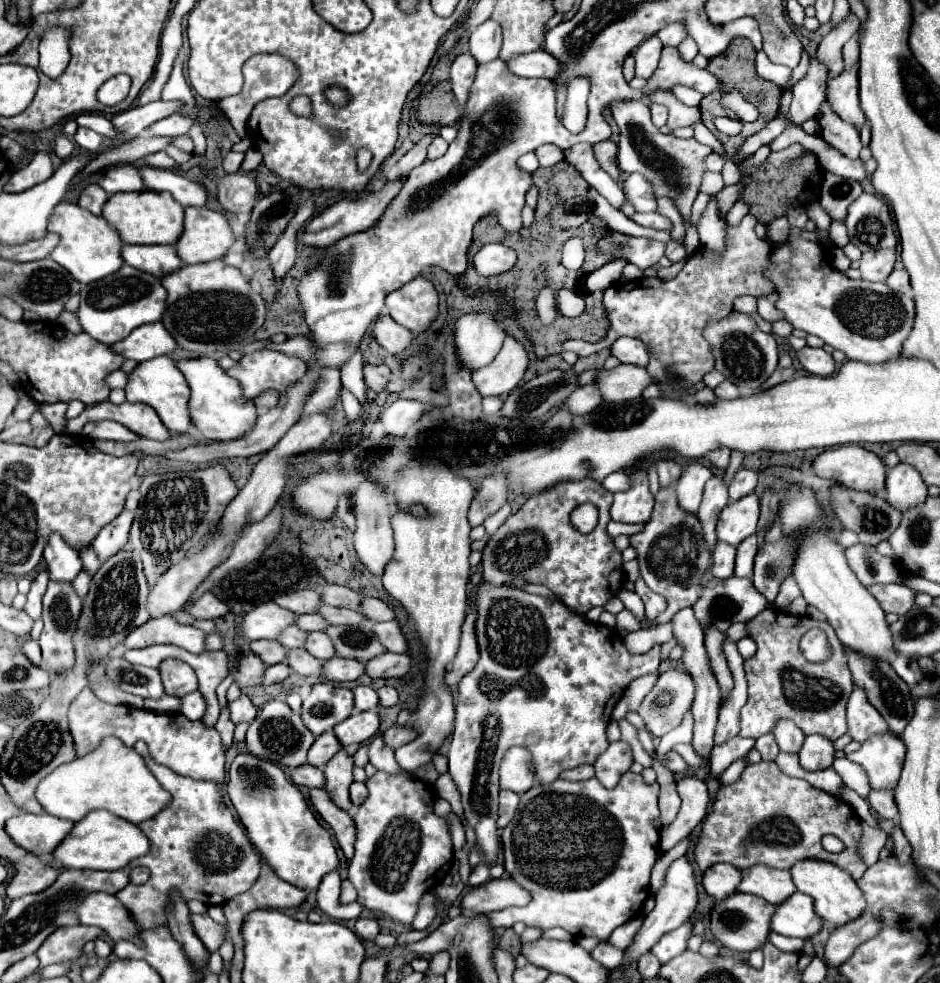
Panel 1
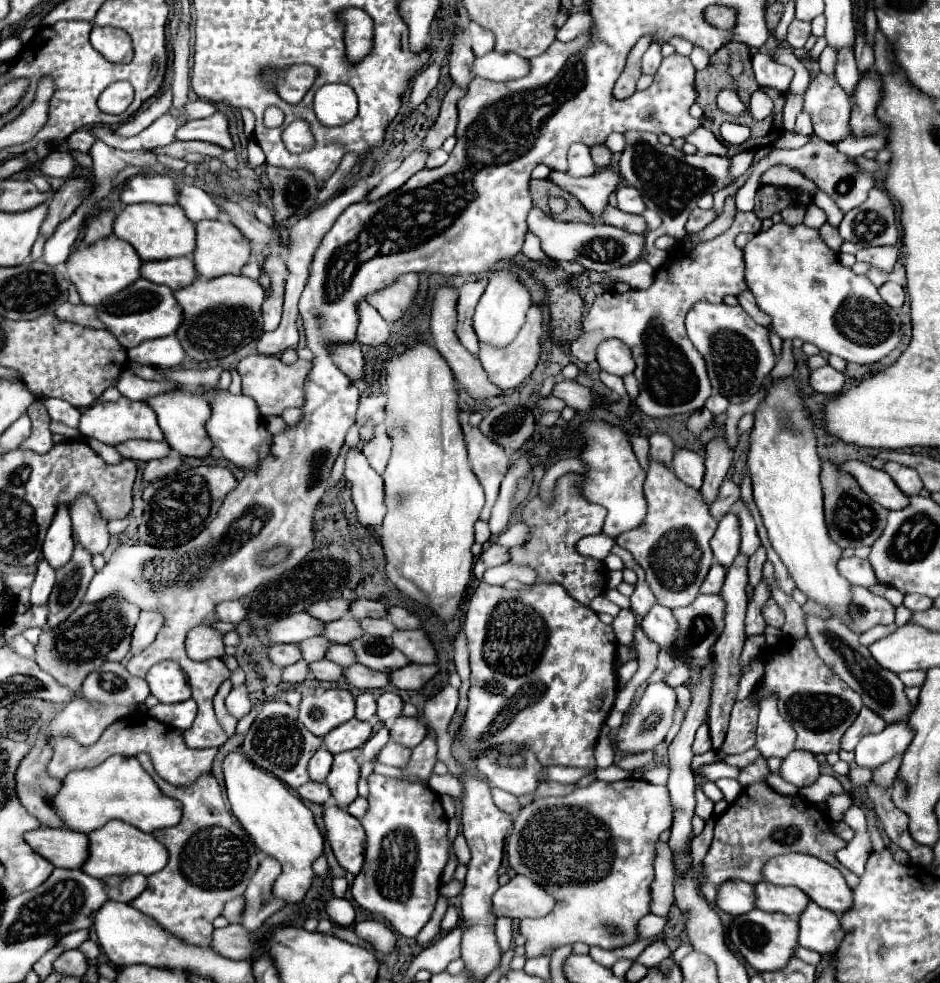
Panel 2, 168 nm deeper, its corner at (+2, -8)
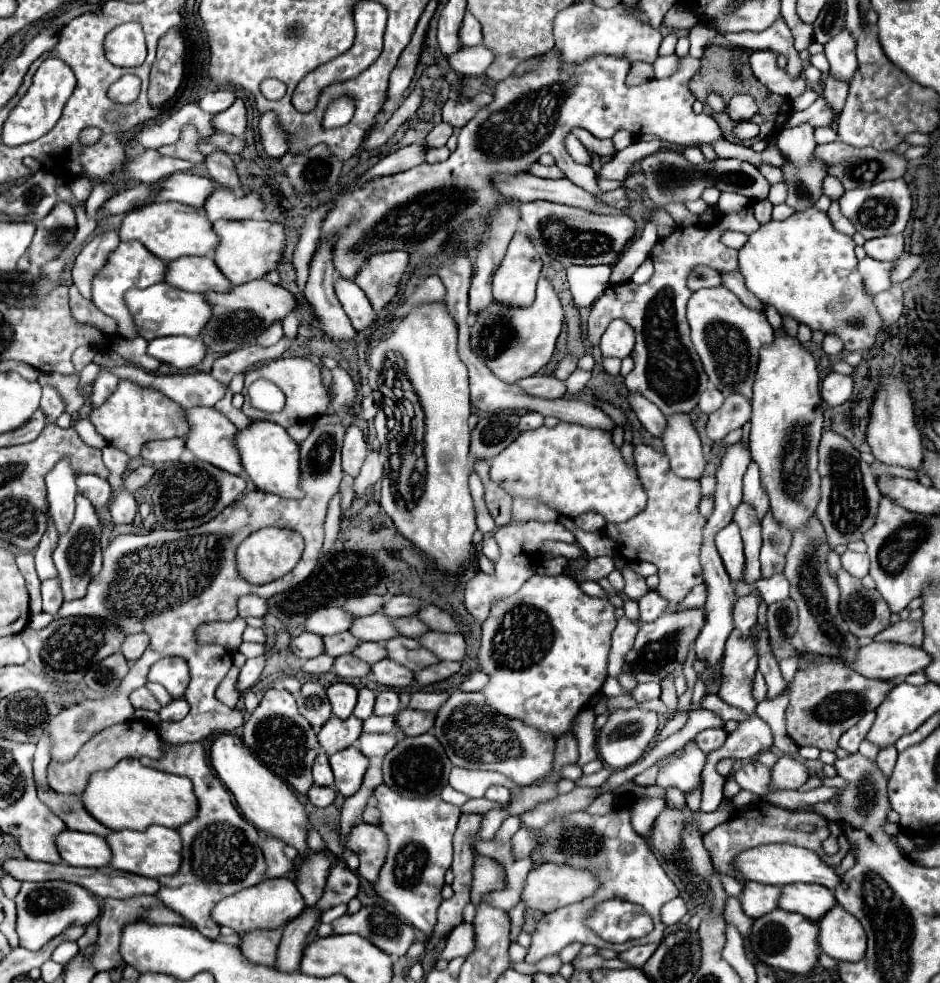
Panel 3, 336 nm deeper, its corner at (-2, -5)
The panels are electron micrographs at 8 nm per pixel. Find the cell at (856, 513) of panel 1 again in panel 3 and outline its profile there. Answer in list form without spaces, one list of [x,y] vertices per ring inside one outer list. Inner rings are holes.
[[[824,431],[820,441],[818,473],[822,479],[820,485],[822,497],[816,513],[826,529],[830,547],[834,549],[836,545],[848,545],[850,541],[862,539],[866,529],[870,529],[870,525],[874,523],[880,501],[880,491],[870,465],[860,459],[858,449],[846,437],[834,431]]]

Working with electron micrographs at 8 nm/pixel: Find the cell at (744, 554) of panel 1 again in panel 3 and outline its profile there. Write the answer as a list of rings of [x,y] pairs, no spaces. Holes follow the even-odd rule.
[[[750,463],[746,475],[744,475],[744,501],[750,501],[750,505],[754,505],[758,519],[762,519],[770,507],[768,503],[768,493],[762,487],[760,481],[760,469],[756,463]]]

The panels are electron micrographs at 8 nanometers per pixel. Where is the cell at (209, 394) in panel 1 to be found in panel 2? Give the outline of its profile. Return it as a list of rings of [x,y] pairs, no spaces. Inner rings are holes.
[[[204,388],[202,396],[210,402],[212,416],[206,422],[206,432],[216,448],[220,448],[220,454],[230,460],[236,466],[242,468],[254,468],[260,458],[264,458],[270,450],[272,434],[266,430],[266,426],[260,420],[260,412],[250,400],[250,396],[244,394],[232,394],[230,390],[216,390],[216,388]]]

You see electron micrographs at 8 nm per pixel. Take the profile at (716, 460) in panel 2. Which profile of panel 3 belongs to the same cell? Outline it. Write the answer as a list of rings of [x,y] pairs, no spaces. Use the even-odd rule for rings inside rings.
[[[732,393],[726,397],[724,405],[718,411],[712,411],[706,421],[706,433],[714,445],[718,445],[730,431],[742,427],[750,419],[750,401],[740,395]]]

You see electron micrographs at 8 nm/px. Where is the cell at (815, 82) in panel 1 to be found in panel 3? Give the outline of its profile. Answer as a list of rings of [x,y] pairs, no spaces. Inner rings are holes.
[[[798,125],[794,129],[784,129],[782,135],[778,135],[776,145],[782,151],[782,155],[786,157],[786,161],[782,165],[784,183],[788,187],[786,205],[790,205],[796,211],[804,211],[804,209],[812,207],[820,199],[820,195],[822,195],[822,181],[824,181],[826,169],[828,169],[826,163],[814,155],[814,149],[816,149],[814,127],[810,127],[810,125]]]

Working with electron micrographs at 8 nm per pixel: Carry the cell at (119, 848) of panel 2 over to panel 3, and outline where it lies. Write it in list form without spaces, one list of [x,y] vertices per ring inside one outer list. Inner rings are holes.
[[[152,825],[146,831],[114,831],[110,833],[110,837],[106,837],[114,857],[110,867],[112,869],[120,869],[120,871],[128,871],[128,873],[136,873],[142,877],[150,877],[150,879],[158,879],[164,875],[176,875],[180,871],[182,865],[182,837],[176,829],[168,829],[168,827],[158,827]]]

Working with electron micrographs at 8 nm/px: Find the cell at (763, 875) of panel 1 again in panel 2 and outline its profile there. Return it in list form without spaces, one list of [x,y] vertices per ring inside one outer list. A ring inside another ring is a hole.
[[[758,882],[754,886],[754,894],[756,908],[766,912],[782,912],[788,916],[798,916],[810,902],[806,900],[806,894],[794,886],[774,886],[768,882]]]

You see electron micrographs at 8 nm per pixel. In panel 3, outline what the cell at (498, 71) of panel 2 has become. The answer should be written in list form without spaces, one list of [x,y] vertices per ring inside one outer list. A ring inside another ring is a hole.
[[[476,45],[476,47],[462,47],[456,53],[452,53],[448,57],[450,67],[464,75],[464,77],[480,77],[486,73],[486,65],[490,65],[490,61],[494,61],[494,53],[490,53],[490,49],[486,49],[484,45]]]

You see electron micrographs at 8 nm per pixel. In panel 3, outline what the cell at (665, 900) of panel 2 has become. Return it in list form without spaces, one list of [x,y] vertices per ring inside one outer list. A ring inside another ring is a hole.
[[[640,799],[640,801],[630,801],[628,807],[632,807],[632,827],[642,835],[642,837],[650,837],[650,823],[654,823],[654,819],[658,817],[660,809],[664,807],[664,799]]]

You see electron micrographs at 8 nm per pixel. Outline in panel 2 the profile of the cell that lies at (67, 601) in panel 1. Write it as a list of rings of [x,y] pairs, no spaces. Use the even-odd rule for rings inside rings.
[[[76,542],[70,564],[56,572],[56,584],[48,600],[48,622],[44,630],[58,628],[58,624],[62,624],[82,604],[94,574],[92,556]]]

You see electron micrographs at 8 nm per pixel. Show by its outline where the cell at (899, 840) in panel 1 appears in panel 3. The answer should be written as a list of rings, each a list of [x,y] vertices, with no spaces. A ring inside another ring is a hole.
[[[890,745],[890,747],[886,747],[886,749],[882,749],[882,751],[878,753],[876,763],[878,763],[878,767],[880,767],[886,775],[892,775],[892,769],[894,769],[894,763],[896,763],[896,755],[898,755],[898,751],[896,751],[894,745]]]

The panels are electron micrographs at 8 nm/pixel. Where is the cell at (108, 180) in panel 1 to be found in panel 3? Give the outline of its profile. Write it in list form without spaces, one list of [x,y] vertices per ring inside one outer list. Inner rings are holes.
[[[176,173],[174,177],[162,183],[162,191],[158,193],[162,201],[178,201],[192,207],[202,207],[210,193],[214,193],[216,183],[208,177],[200,177],[194,173]]]

